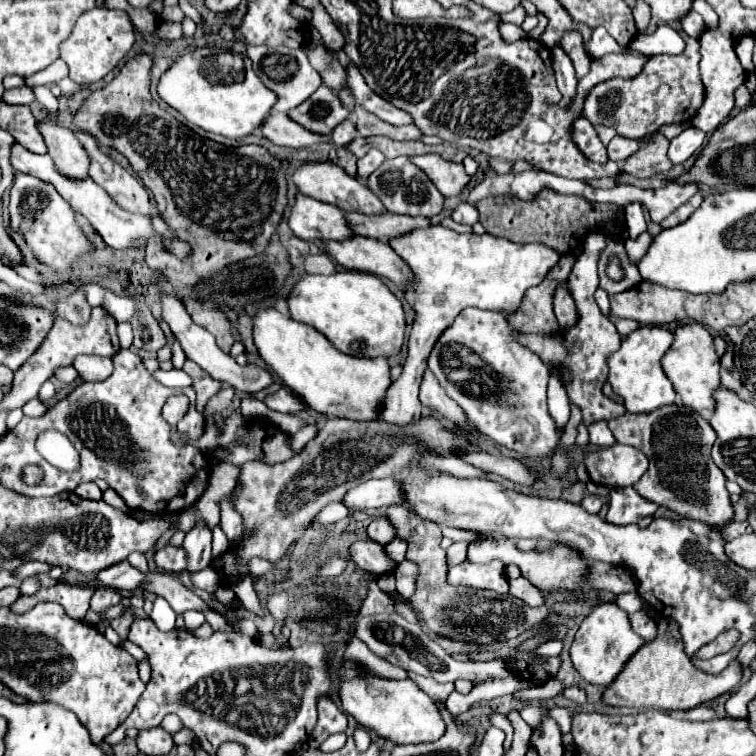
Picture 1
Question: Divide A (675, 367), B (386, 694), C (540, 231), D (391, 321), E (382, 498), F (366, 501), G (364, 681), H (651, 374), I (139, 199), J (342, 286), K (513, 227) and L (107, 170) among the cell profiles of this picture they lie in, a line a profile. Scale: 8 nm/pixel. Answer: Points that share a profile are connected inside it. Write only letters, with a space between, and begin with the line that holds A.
A
B G
C K
D J
E F
H
I L

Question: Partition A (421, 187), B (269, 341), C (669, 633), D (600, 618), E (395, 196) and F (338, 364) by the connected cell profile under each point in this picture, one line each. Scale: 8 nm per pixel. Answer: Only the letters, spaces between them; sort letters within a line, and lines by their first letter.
A E
B F
C
D

